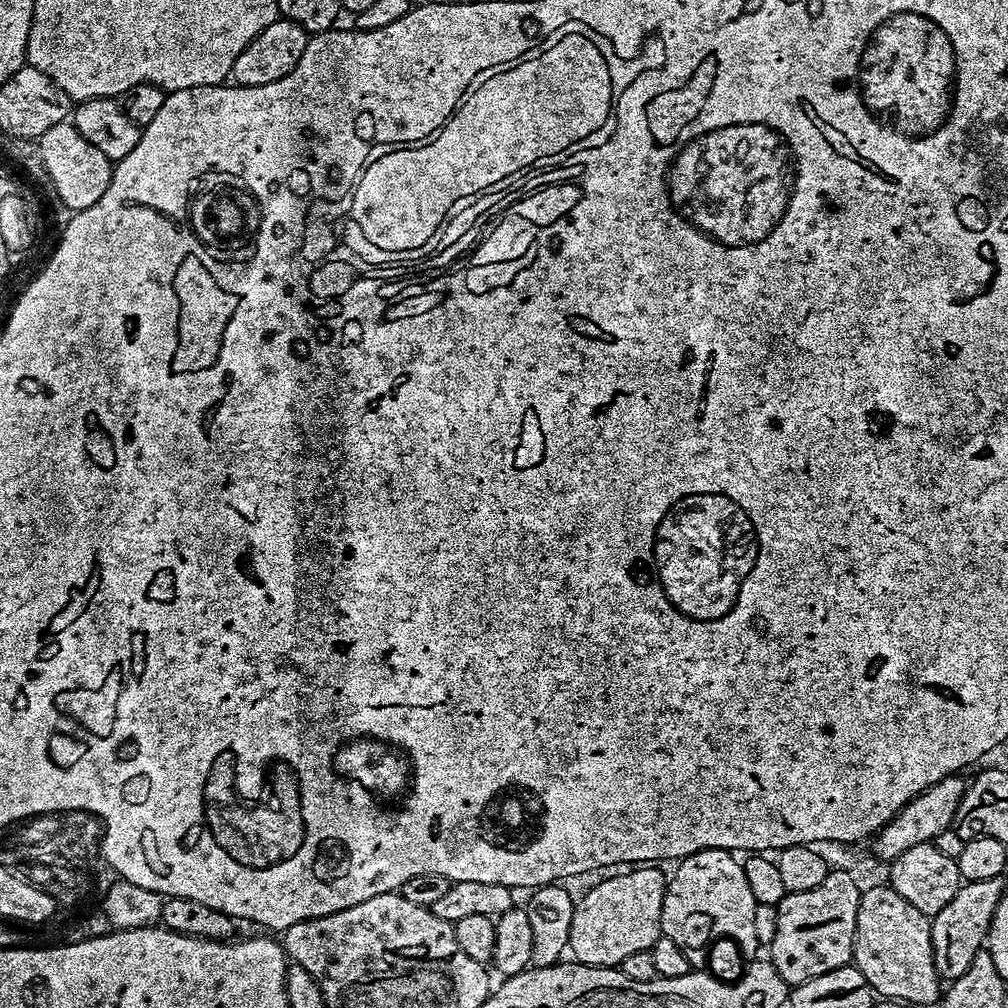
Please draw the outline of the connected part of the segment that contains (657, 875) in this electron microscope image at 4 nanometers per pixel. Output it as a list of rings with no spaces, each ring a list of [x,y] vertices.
[[[636,866],[631,870],[620,870],[617,876],[600,880],[584,897],[575,901],[573,922],[570,923],[568,948],[577,964],[590,964],[593,968],[616,968],[630,954],[638,954],[652,949],[654,942],[662,933],[662,902],[666,887],[666,872],[660,866]]]

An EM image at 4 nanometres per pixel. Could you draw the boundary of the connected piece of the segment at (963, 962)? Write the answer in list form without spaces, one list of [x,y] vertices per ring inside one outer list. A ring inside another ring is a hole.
[[[995,876],[982,878],[982,882],[969,880],[961,883],[958,894],[954,894],[954,898],[950,898],[950,902],[946,902],[946,906],[931,917],[934,966],[936,973],[945,981],[951,982],[966,974],[976,953],[985,947],[994,910],[998,910],[998,902],[1006,894],[1004,882],[1001,877]]]

